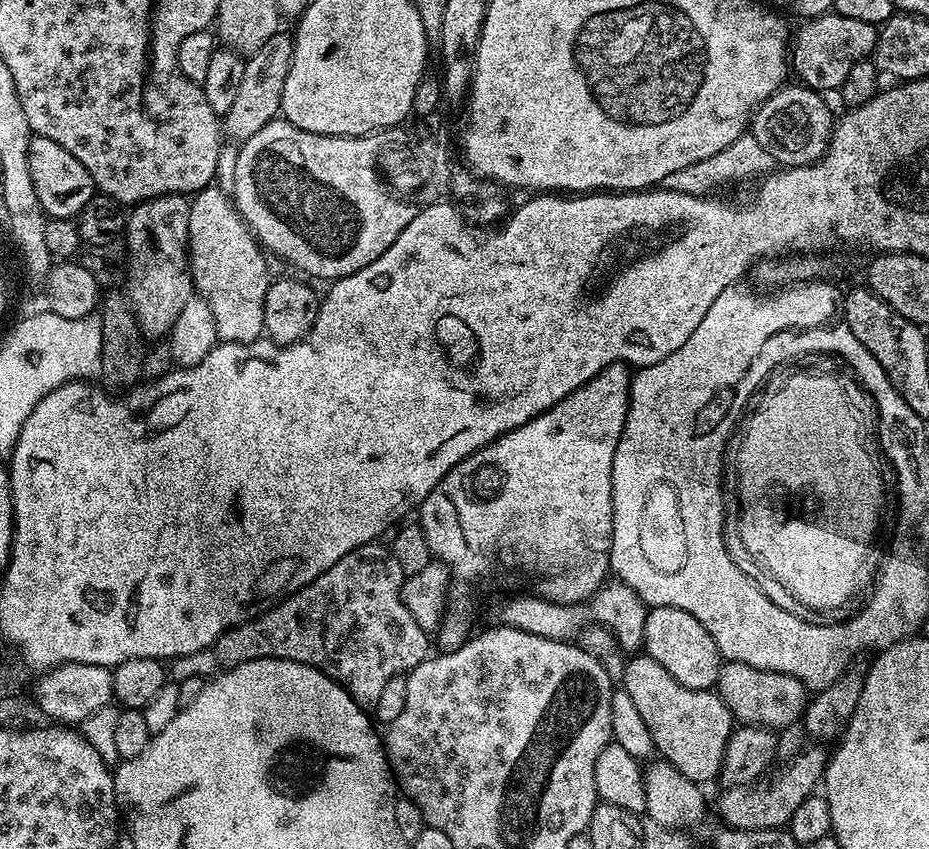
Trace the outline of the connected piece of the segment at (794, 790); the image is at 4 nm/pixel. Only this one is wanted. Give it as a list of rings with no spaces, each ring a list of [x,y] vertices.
[[[805,747],[791,762],[783,765],[784,769],[767,784],[761,778],[753,784],[733,784],[723,789],[720,796],[720,816],[729,828],[784,828],[794,810],[806,802],[806,798],[817,791],[824,779],[824,770],[830,759],[823,747]]]

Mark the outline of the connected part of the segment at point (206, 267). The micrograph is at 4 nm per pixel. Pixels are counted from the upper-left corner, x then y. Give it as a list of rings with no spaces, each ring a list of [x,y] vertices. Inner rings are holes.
[[[209,186],[191,197],[188,206],[188,266],[192,270],[195,291],[208,303],[214,313],[216,335],[221,341],[230,344],[248,344],[265,335],[264,303],[270,283],[267,259],[269,260],[269,257],[265,249],[253,236],[247,222],[241,218],[240,211],[229,193],[222,191],[219,186]]]

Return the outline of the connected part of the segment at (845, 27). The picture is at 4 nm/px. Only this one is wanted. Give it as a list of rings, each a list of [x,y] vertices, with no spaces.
[[[829,10],[823,16],[805,19],[800,29],[795,29],[790,40],[790,68],[799,83],[816,89],[821,94],[840,89],[850,70],[859,60],[867,60],[875,53],[878,41],[877,25],[858,22],[858,18],[840,16]]]

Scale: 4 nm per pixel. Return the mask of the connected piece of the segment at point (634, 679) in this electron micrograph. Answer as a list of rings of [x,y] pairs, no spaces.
[[[632,654],[627,659],[622,686],[626,694],[630,694],[634,707],[642,713],[655,751],[686,774],[686,778],[697,782],[715,781],[724,757],[724,741],[730,738],[734,727],[733,714],[726,702],[722,702],[719,692],[682,686],[674,674],[662,670],[662,666],[658,666],[658,662],[646,654]]]

